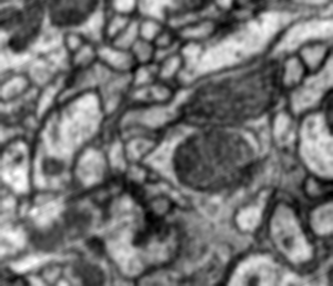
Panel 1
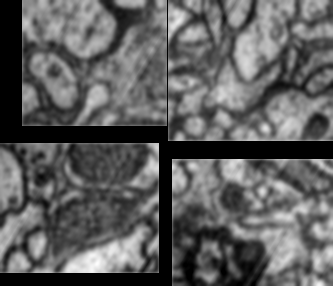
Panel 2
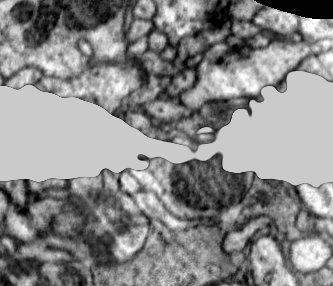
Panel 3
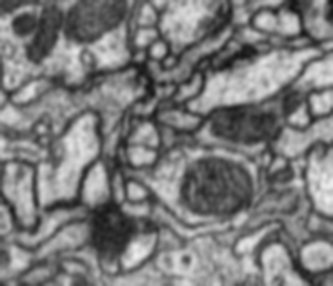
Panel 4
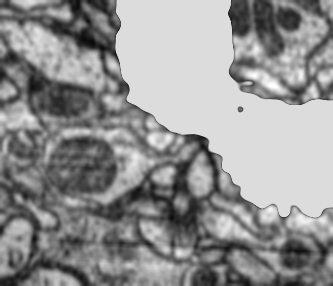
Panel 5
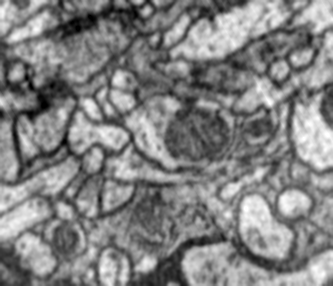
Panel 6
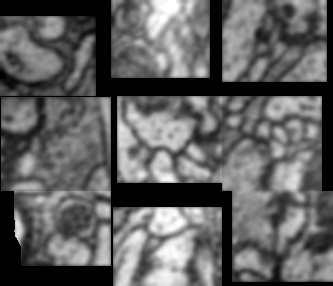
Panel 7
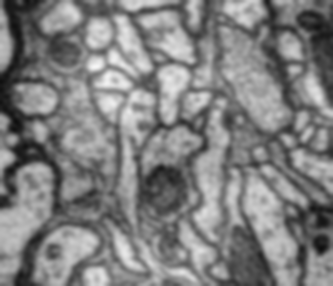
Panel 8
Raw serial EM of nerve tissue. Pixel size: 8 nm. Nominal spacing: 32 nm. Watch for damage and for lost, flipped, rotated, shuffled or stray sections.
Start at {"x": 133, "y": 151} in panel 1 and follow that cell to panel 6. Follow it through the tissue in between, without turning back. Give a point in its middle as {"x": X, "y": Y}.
{"x": 126, "y": 102}

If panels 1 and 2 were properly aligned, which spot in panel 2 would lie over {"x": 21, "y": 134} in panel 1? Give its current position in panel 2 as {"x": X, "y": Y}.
{"x": 312, "y": 34}

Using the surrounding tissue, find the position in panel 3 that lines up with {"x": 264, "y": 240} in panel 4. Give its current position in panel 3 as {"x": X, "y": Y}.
{"x": 256, "y": 236}

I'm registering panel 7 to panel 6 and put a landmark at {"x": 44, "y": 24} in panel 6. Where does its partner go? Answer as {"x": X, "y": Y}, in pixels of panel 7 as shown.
{"x": 289, "y": 225}

